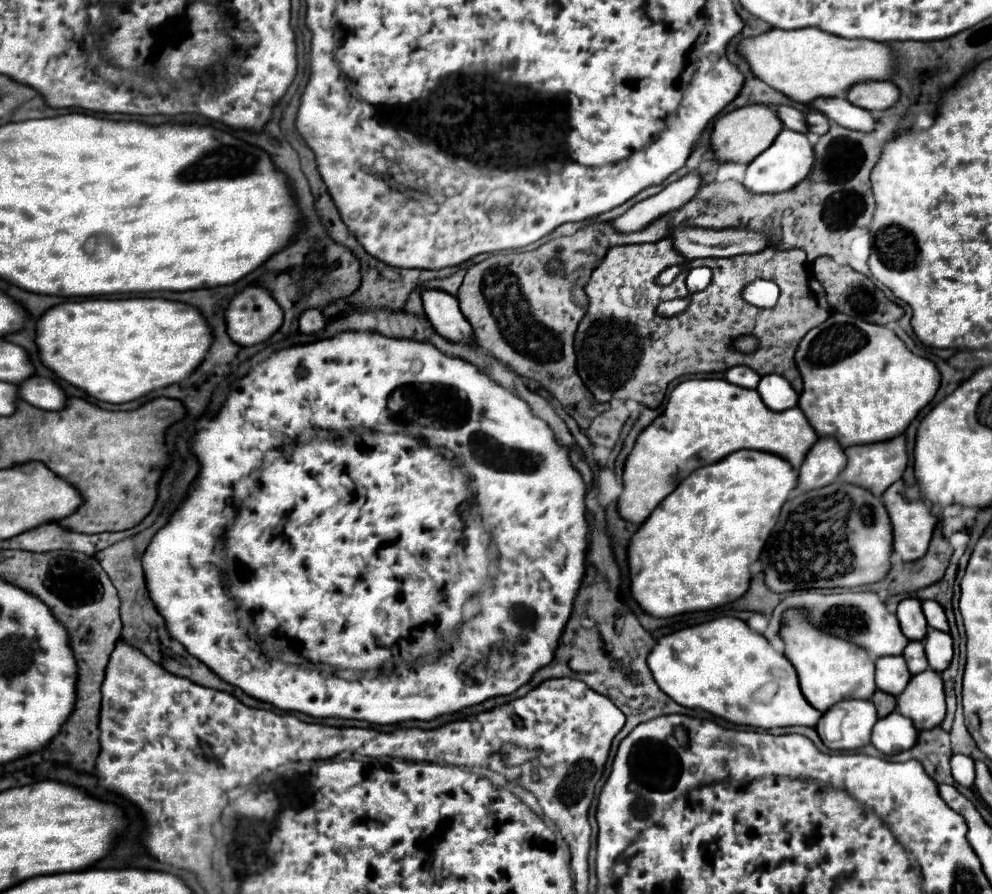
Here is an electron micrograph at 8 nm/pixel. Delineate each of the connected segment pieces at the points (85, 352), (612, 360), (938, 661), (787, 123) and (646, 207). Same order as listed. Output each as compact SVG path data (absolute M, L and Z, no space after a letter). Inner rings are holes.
M95 298L79 302L63 302L47 310L37 322L37 346L41 360L65 382L85 390L89 396L123 404L139 400L149 392L181 382L191 376L205 360L213 344L213 332L203 314L185 302L171 302L163 298Z
M671 238L655 244L615 246L603 258L603 264L593 270L585 294L589 298L587 314L575 334L581 380L599 402L613 398L637 400L649 408L657 408L663 402L667 384L679 376L721 372L739 364L753 368L759 376L779 374L801 394L803 382L793 360L797 344L807 330L823 324L831 314L823 288L811 278L805 252L799 248L777 250L775 246L755 254L695 258L689 262L675 250ZM669 266L685 266L685 270L671 284L657 284L659 268ZM695 266L711 268L713 276L705 290L691 294L685 278ZM757 278L773 280L781 288L779 302L773 308L757 308L741 298L741 290ZM685 296L691 296L691 306L683 314L671 318L655 314L661 302ZM739 336L755 336L759 340L757 350L749 354L735 350L733 342Z
M929 628L925 640L925 654L929 660L929 666L935 672L943 672L953 658L953 640L947 632L935 632L933 628Z
M777 106L777 114L779 114L785 128L789 128L793 132L807 132L809 130L803 112L799 112L791 106Z
M689 172L683 178L665 186L659 194L631 206L625 214L611 220L611 226L619 234L639 232L647 228L653 220L685 206L691 200L691 196L695 196L701 190L701 186L703 186L703 176L699 172Z

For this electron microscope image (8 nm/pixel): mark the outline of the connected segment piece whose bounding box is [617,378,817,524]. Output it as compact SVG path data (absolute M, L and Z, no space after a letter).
M715 378L685 380L671 392L667 410L639 434L635 448L627 456L617 510L627 522L641 524L677 488L681 478L743 448L777 454L799 470L815 442L817 434L799 408L773 412L761 402L757 390L739 388Z

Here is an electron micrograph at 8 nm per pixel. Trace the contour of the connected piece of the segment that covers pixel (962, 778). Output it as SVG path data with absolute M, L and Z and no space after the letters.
M953 754L953 758L951 758L951 774L953 774L957 784L961 784L965 788L973 788L975 764L973 764L971 758L967 758L963 754Z

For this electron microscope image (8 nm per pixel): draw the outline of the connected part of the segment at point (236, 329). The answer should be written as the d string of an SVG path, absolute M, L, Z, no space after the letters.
M247 286L237 294L227 312L227 334L239 346L255 346L269 340L283 326L283 310L265 288Z

